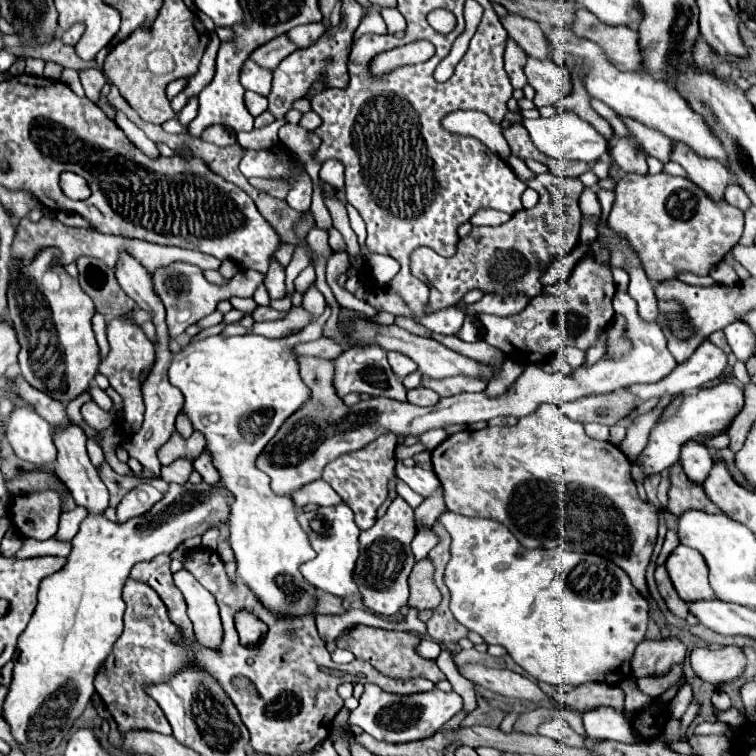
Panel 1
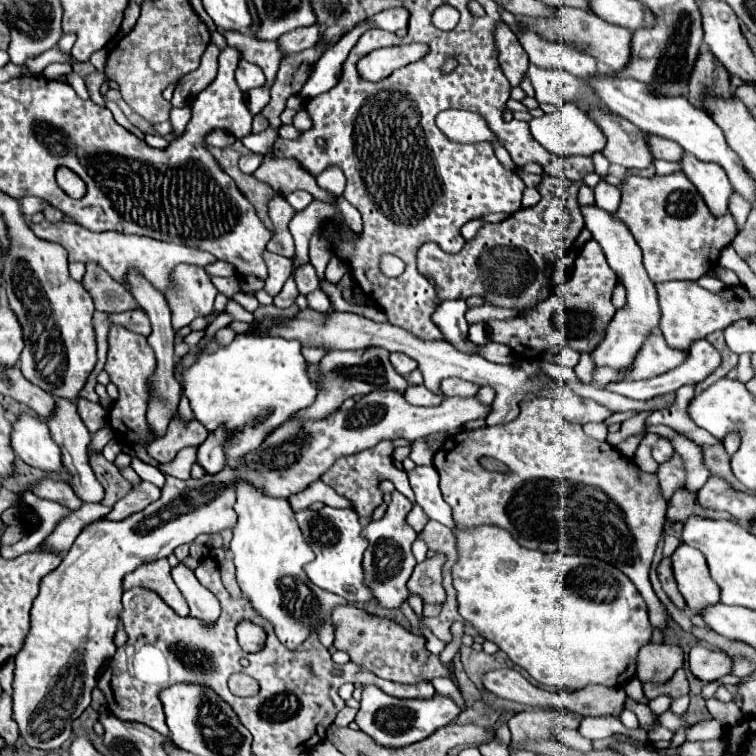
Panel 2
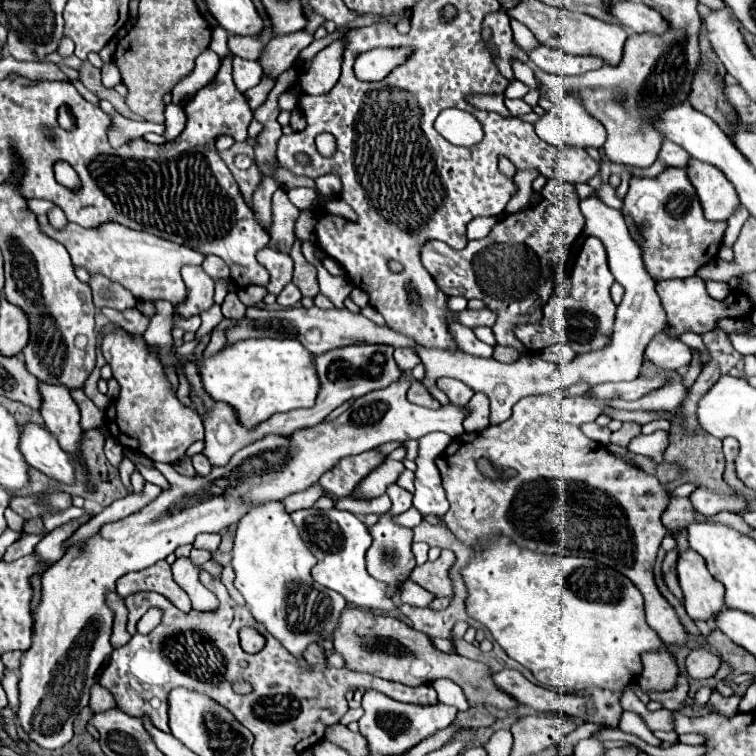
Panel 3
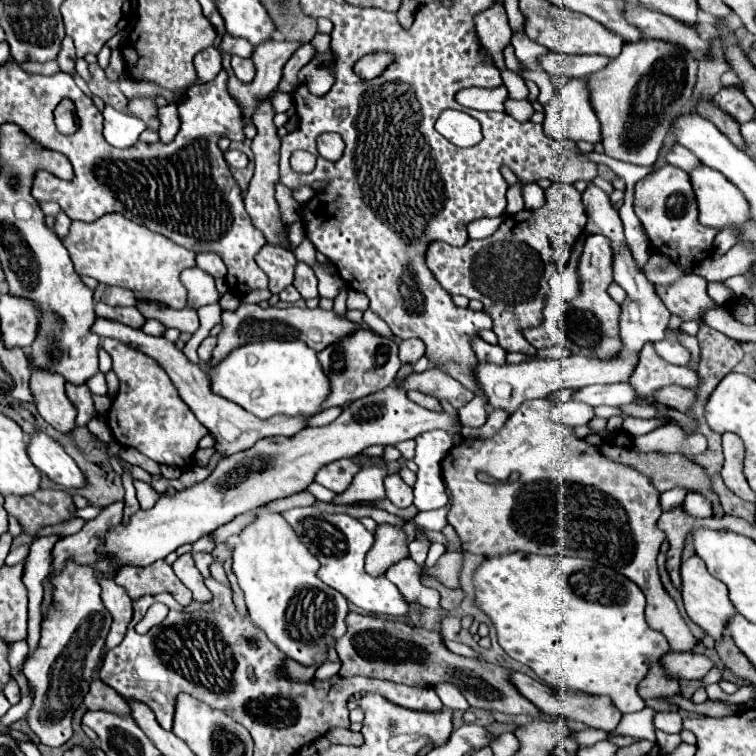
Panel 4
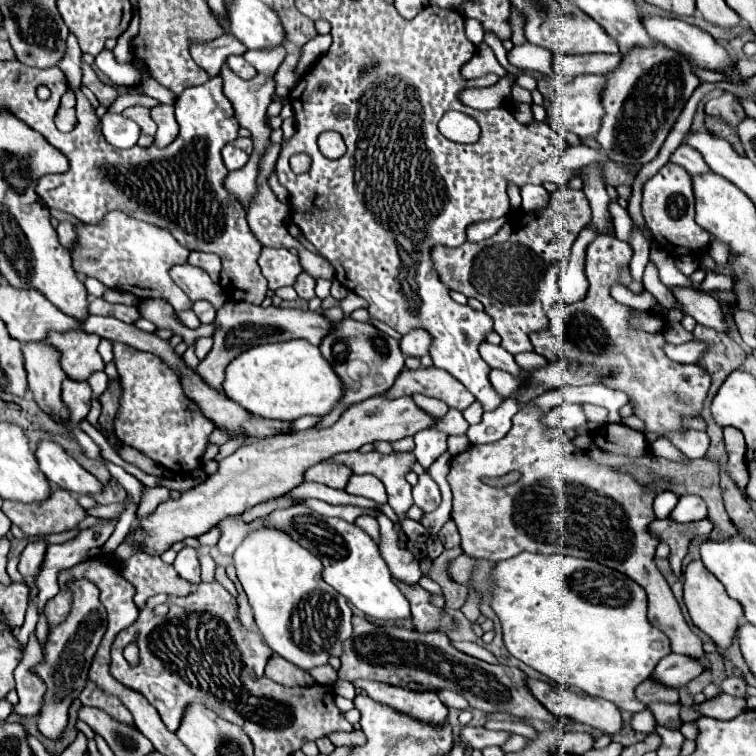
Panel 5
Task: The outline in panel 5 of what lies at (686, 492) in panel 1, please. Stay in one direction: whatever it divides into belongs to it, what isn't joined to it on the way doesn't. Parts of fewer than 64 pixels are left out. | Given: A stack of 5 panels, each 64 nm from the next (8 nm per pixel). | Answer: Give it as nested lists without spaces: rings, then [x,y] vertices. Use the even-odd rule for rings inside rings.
[[[664,518],[664,520],[652,522],[652,534],[660,536],[660,540],[670,546],[670,568],[678,578],[682,576],[682,560],[688,552],[690,540],[694,536],[708,536],[712,532],[712,528],[714,528],[714,524],[710,520],[678,524],[670,518]]]

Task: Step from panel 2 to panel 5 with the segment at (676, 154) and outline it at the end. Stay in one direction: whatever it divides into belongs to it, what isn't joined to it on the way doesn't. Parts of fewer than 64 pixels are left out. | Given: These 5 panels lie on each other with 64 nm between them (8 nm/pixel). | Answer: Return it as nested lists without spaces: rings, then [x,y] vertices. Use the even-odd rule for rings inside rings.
[[[680,144],[676,148],[676,152],[670,156],[670,162],[682,166],[686,172],[690,172],[692,176],[696,174],[704,174],[708,172],[708,164],[704,164],[704,158],[700,156],[700,152],[696,152],[694,148],[688,148],[686,144]]]

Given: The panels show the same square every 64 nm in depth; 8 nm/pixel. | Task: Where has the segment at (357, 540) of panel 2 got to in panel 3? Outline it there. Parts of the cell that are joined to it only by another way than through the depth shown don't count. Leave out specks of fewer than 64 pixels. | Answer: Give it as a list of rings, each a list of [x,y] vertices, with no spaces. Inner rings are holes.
[[[306,508],[306,510],[296,510],[290,516],[294,524],[298,526],[302,540],[308,544],[312,554],[318,558],[316,566],[312,568],[312,578],[320,586],[342,594],[348,604],[354,604],[358,608],[386,610],[386,612],[396,610],[394,600],[386,596],[384,584],[380,584],[378,580],[372,580],[372,576],[366,572],[364,554],[372,544],[372,536],[368,534],[360,518],[356,518],[350,512],[338,510],[338,508],[330,508],[330,510]]]

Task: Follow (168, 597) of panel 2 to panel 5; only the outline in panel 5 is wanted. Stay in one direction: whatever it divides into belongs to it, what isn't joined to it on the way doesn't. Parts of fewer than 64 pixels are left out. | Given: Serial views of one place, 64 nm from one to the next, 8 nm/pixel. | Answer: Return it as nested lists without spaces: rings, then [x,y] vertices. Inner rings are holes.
[[[134,554],[122,562],[120,574],[134,586],[134,602],[138,608],[144,606],[144,600],[154,594],[172,594],[182,598],[194,592],[194,588],[176,574],[172,564],[166,564],[156,556],[150,558],[144,554]]]

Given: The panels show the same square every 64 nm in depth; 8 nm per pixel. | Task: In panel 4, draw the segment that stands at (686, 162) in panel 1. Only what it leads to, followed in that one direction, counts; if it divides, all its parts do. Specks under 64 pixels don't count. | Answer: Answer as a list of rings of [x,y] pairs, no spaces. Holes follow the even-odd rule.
[[[704,164],[690,172],[690,182],[696,192],[700,222],[724,230],[726,226],[736,226],[742,230],[748,216],[748,202],[740,196],[740,190],[730,184],[722,172],[716,172]]]

